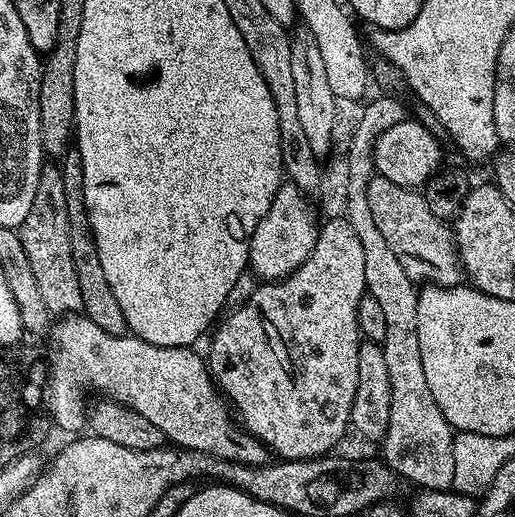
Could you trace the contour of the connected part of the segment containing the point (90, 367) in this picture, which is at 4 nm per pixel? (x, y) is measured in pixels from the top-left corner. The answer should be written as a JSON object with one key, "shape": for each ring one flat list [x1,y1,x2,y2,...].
{"shape":[[80,312,57,317,47,331,47,338,49,354,48,358,46,354,46,406,47,409,52,409,53,420,66,433,72,434,68,436,79,435,85,429,84,389,93,386,100,390,96,392,111,398,113,402,129,406,131,410,138,412,138,416,146,416,146,420,150,420,150,424,154,424,154,428,162,431,165,439,177,447,206,452,216,458,241,462,247,466,263,466,269,461,268,447,253,438,233,419,233,423,228,419,228,414,224,411,225,403,208,372,208,363,201,355,199,358,195,354,195,349,186,346,155,346,135,336,110,336,110,332,102,332,102,328,94,324,94,320,85,318]]}

